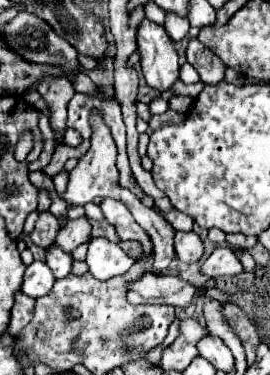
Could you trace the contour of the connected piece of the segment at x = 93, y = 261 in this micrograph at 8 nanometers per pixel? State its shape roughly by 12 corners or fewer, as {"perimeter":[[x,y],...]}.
{"perimeter":[[91,238],[85,258],[99,280],[125,274],[135,260],[107,238]]}

